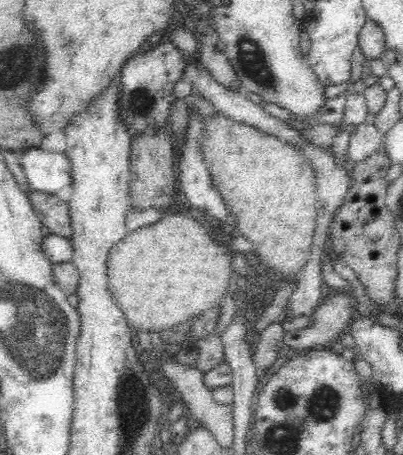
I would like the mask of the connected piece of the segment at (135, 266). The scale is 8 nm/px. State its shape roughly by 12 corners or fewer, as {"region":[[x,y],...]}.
{"region":[[170,209],[110,249],[130,327],[221,307],[234,272],[205,219]]}

